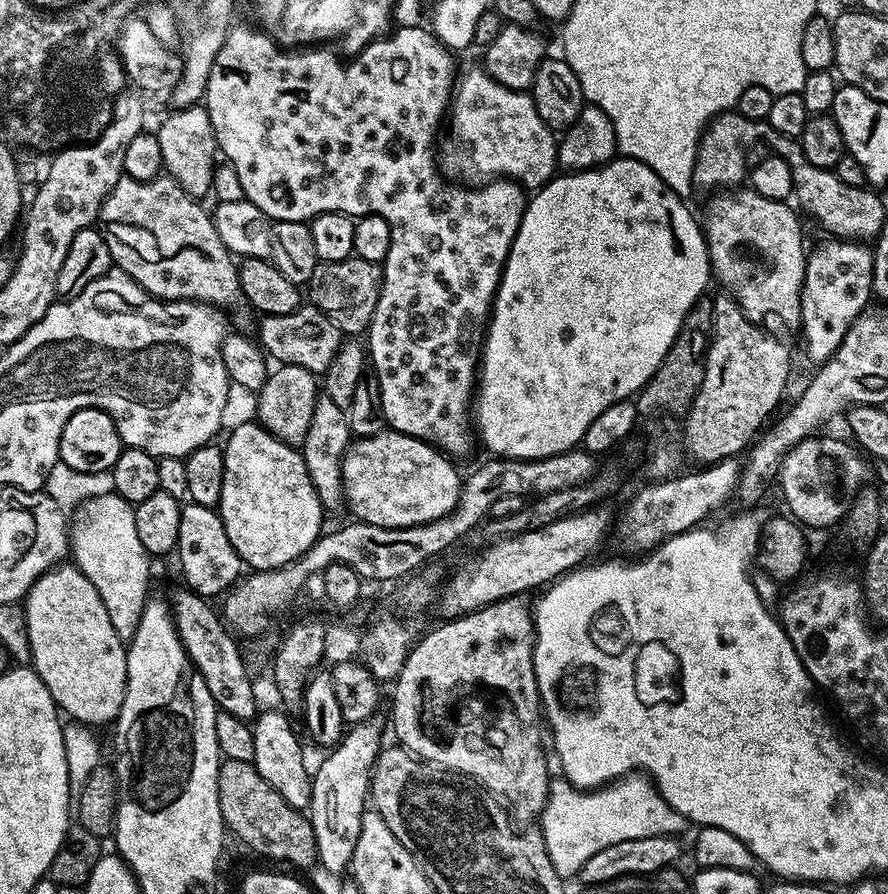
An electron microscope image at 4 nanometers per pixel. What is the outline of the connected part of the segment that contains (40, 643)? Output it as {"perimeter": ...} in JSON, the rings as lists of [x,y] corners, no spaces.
{"perimeter":[[[61,563],[36,579],[22,607],[30,634],[30,667],[50,690],[57,709],[78,724],[111,725],[126,694],[128,650],[110,622],[94,582],[75,563]]]}

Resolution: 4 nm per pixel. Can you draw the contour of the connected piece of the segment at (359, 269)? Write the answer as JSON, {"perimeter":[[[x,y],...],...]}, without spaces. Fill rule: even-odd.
{"perimeter":[[[353,254],[342,262],[317,263],[314,274],[306,285],[306,296],[307,299],[308,296],[312,299],[309,300],[311,307],[326,314],[326,318],[330,318],[330,322],[334,322],[341,333],[364,334],[374,318],[383,281],[384,268],[381,265],[366,262]]]}

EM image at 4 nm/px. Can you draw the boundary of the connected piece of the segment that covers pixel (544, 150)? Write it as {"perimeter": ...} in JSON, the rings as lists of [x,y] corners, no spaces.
{"perimeter":[[[483,67],[468,68],[459,73],[456,87],[450,101],[450,115],[446,120],[448,141],[442,144],[442,164],[452,171],[451,179],[464,181],[476,186],[481,182],[503,178],[514,180],[528,190],[541,188],[558,172],[558,140],[551,128],[538,118],[531,95],[527,91],[515,92],[512,88],[502,86],[485,72]]]}

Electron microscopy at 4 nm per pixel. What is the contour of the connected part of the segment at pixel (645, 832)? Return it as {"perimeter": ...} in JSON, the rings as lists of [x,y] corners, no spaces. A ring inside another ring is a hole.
{"perimeter":[[[629,774],[595,790],[581,790],[563,778],[553,779],[548,801],[538,817],[538,827],[544,834],[554,870],[560,877],[569,878],[580,873],[588,858],[594,858],[594,854],[606,850],[606,846],[614,846],[614,842],[676,836],[686,827],[686,821],[660,797],[660,791],[647,775]]]}

